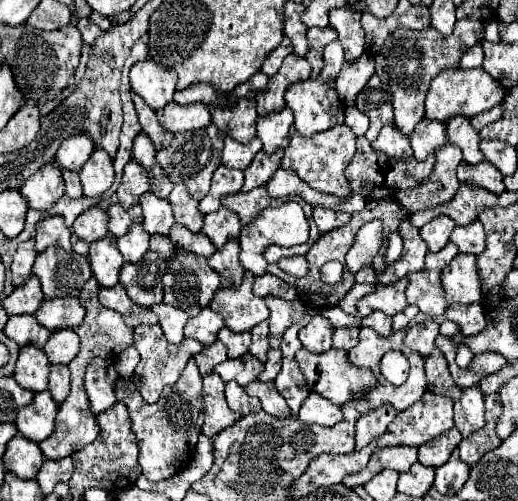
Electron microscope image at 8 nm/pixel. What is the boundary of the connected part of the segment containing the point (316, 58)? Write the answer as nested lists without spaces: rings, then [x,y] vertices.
[[[330,26],[328,28],[310,28],[308,30],[308,54],[306,54],[306,60],[312,66],[312,76],[310,78],[316,78],[322,72],[322,68],[324,68],[324,58],[322,58],[324,46],[334,42],[336,38],[338,38],[338,34]]]

